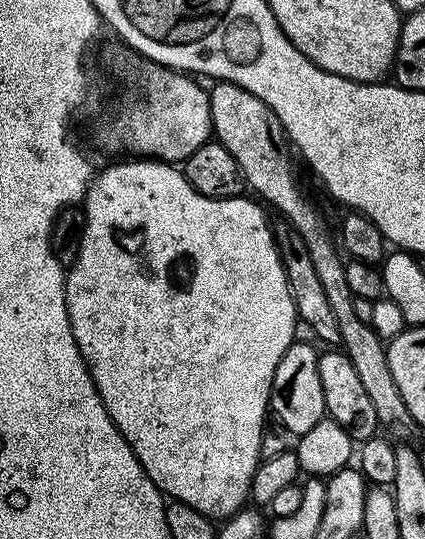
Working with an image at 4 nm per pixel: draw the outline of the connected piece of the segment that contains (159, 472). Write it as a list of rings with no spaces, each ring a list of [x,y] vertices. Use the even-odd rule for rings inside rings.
[[[153,158],[127,160],[130,160],[127,164],[114,164],[103,172],[101,169],[86,190],[84,234],[80,250],[66,272],[66,305],[72,338],[76,338],[76,346],[104,402],[104,410],[108,410],[112,422],[120,434],[124,434],[140,466],[144,466],[148,478],[152,478],[163,497],[192,506],[192,510],[200,510],[200,514],[209,516],[215,522],[222,522],[235,512],[241,512],[250,500],[252,478],[262,460],[260,438],[262,429],[268,423],[272,378],[276,374],[276,366],[280,366],[280,358],[284,358],[290,345],[295,343],[294,325],[299,321],[298,315],[288,290],[282,260],[278,256],[274,229],[268,220],[266,224],[267,209],[257,199],[246,200],[245,195],[223,200],[208,198],[196,191],[181,167],[173,163],[159,162]]]

